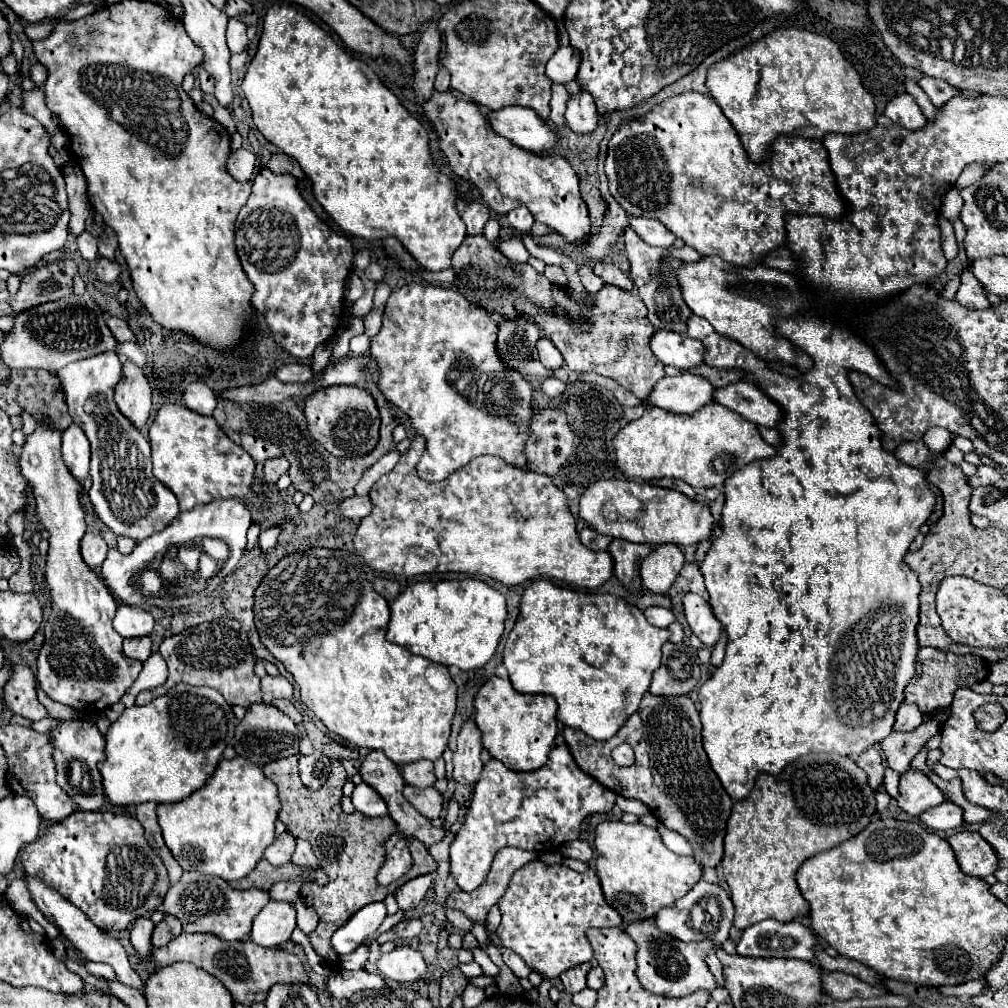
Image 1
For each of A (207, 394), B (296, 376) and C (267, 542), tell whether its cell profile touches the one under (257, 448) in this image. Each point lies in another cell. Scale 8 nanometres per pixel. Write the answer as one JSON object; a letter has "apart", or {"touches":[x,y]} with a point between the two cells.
{"A":"apart","B":"apart","C":"apart"}

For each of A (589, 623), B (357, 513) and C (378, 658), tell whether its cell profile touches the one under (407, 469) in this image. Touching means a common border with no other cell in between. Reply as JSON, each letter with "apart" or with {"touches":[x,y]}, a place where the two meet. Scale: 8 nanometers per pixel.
{"A":{"touches":[577,587]},"B":{"touches":[372,508]},"C":{"touches":[360,557]}}

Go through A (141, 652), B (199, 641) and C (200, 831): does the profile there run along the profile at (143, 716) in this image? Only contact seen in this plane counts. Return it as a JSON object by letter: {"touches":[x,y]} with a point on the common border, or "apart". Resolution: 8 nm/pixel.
{"A":"apart","B":{"touches":[190,685]},"C":{"touches":[193,791]}}

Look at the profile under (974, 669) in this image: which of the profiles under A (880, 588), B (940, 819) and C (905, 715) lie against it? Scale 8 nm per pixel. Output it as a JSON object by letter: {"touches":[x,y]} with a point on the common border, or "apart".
{"A":{"touches":[915,673]},"B":"apart","C":{"touches":[915,706]}}

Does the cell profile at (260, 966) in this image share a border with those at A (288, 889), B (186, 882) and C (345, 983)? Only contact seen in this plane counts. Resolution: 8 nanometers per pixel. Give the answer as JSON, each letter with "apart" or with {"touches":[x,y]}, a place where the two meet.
{"A":"apart","B":{"touches":[216,935]},"C":"apart"}

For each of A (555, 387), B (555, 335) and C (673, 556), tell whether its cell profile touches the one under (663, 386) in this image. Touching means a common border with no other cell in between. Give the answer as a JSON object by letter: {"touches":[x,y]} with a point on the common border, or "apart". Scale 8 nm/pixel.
{"A":"apart","B":{"touches":[653,387]},"C":"apart"}

